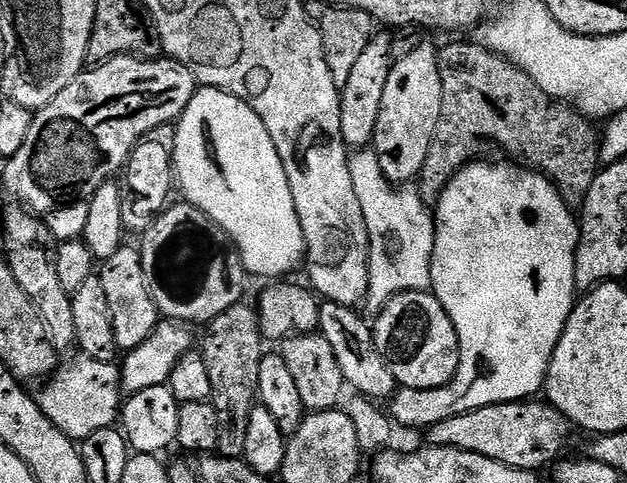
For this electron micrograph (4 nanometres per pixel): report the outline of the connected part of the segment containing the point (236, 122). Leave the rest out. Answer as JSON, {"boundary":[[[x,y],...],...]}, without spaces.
{"boundary":[[[202,86],[193,95],[193,100],[187,105],[187,109],[182,113],[176,124],[177,136],[175,137],[175,153],[173,154],[173,170],[175,172],[176,182],[179,184],[179,191],[183,194],[184,202],[191,207],[197,207],[205,214],[206,220],[214,228],[223,230],[229,234],[231,242],[237,246],[237,251],[241,254],[241,263],[253,275],[258,275],[265,281],[277,281],[282,277],[289,277],[297,266],[302,266],[305,258],[305,238],[303,229],[299,225],[299,217],[295,213],[295,201],[291,197],[291,185],[287,185],[287,173],[283,169],[283,161],[279,161],[279,153],[275,149],[275,141],[271,141],[271,133],[259,121],[259,117],[242,101],[235,96],[227,94],[225,91],[217,91],[213,87]]]}

